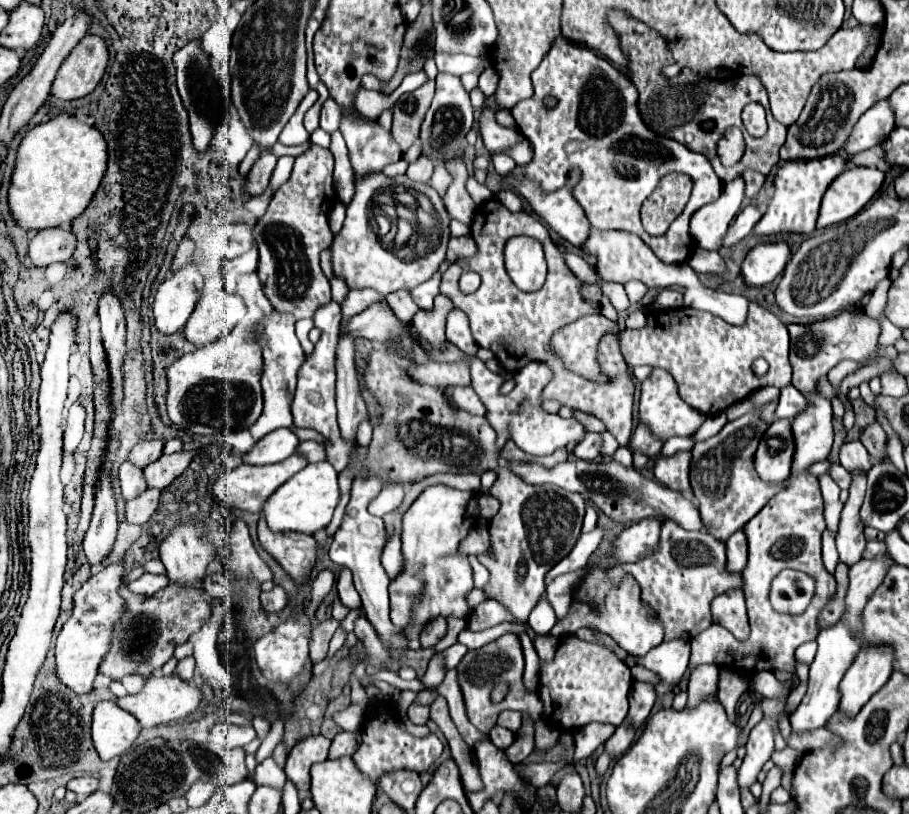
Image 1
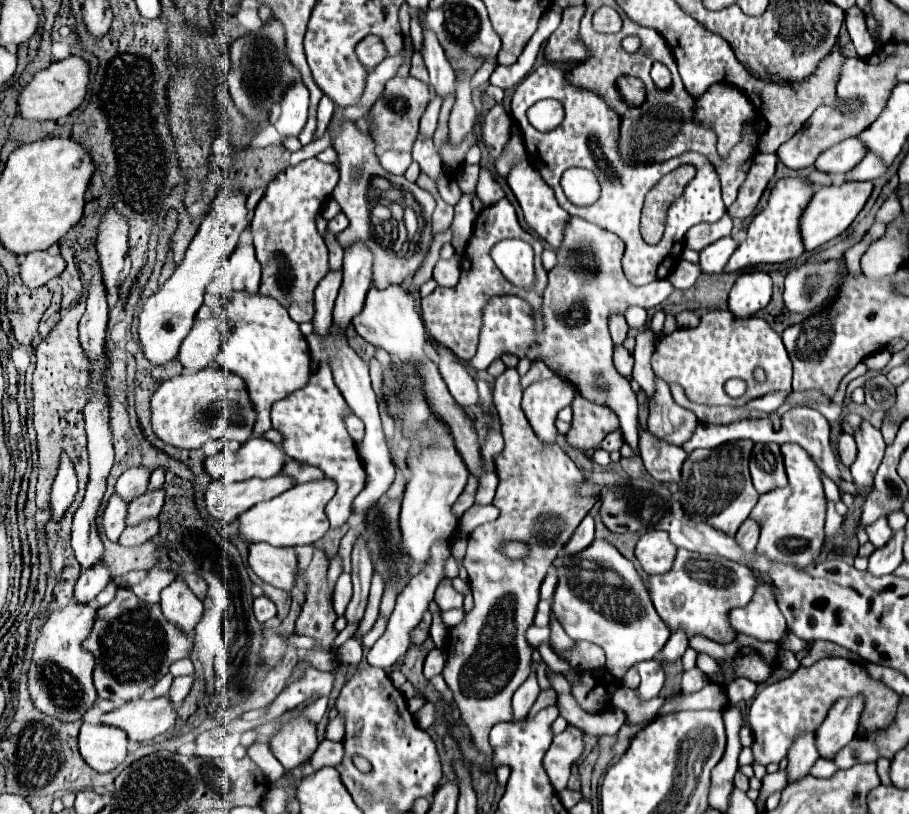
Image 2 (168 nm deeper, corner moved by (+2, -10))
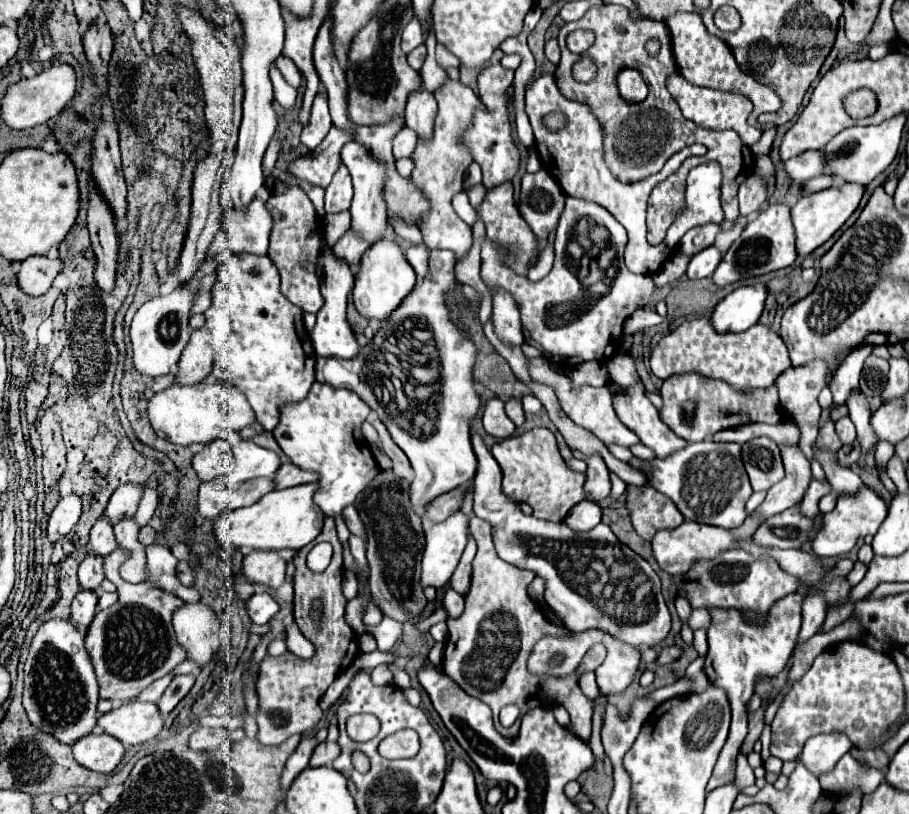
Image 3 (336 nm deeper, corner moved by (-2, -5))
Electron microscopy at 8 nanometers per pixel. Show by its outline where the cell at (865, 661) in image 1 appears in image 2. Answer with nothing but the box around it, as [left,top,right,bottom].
[817,696,865,758]

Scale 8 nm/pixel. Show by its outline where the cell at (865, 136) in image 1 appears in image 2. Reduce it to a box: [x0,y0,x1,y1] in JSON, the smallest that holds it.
[815,136,865,174]

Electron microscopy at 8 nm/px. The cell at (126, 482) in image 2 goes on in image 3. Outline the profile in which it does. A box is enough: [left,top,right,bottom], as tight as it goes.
[105,485,141,525]

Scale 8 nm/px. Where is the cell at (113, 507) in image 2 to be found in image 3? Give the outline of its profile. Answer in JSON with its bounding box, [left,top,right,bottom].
[89,517,117,555]

